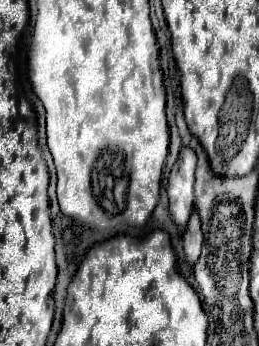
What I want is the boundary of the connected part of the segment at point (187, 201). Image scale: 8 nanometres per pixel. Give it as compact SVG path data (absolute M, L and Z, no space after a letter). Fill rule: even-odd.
M186 147L180 151L166 187L170 197L170 215L178 227L186 227L194 209L194 171L196 153Z

